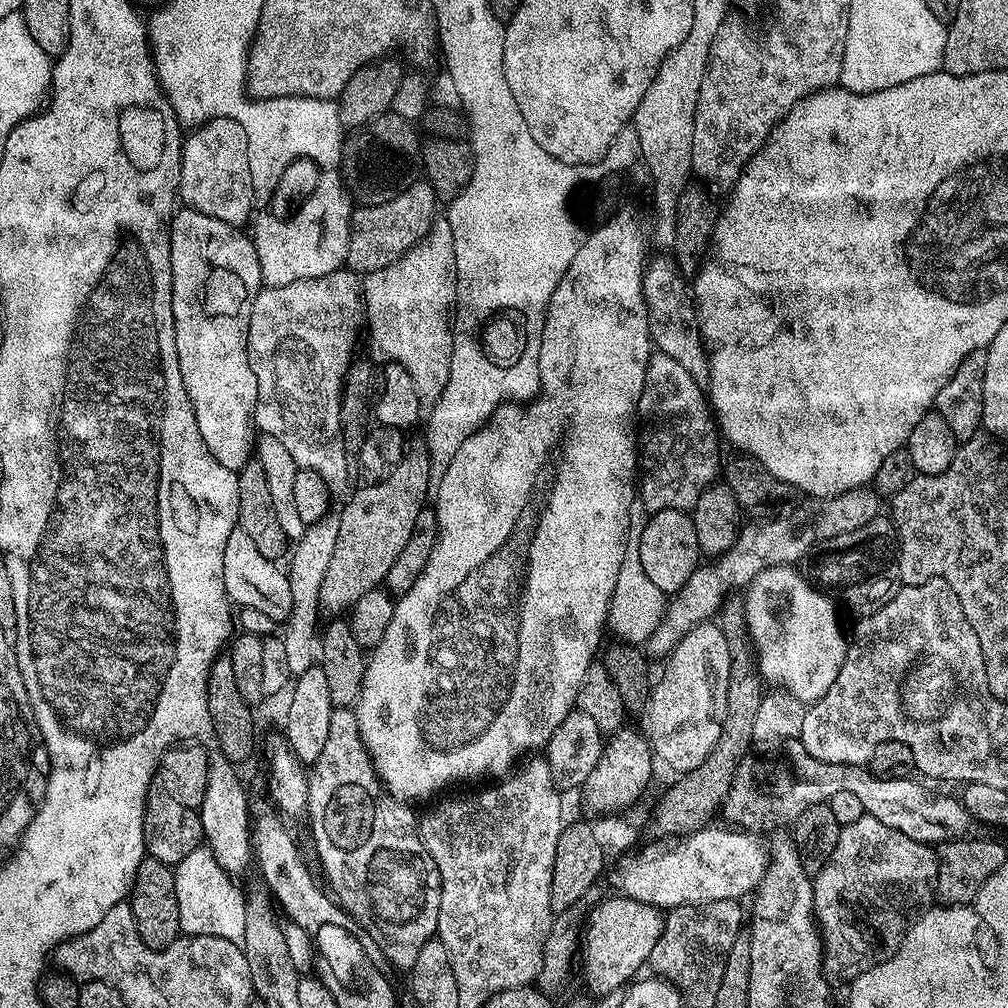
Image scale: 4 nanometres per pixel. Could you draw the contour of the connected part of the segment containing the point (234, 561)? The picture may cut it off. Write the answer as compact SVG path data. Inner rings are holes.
M236 527L226 538L226 550L222 554L222 574L224 575L224 589L229 601L240 608L265 612L269 618L277 622L288 619L292 609L290 598L290 582L287 571L275 560L261 554L258 546L254 546L246 534L246 530Z

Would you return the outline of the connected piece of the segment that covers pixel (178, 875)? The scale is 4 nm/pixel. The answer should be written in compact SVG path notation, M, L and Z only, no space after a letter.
M201 846L175 865L175 894L178 895L179 926L183 935L226 938L241 945L245 936L245 893L224 870L211 849Z

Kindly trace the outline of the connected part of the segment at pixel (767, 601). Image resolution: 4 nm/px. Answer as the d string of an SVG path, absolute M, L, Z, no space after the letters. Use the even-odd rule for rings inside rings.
M792 566L762 570L748 585L746 595L748 597L742 601L744 627L747 639L754 649L754 661L761 681L765 685L781 684L784 687L781 689L795 700L803 702L821 700L826 690L834 686L834 678L838 678L838 670L842 670L842 662L848 653L849 641L846 639L846 632L844 636L843 630L840 629L835 606L824 597L827 595L819 587L809 583Z

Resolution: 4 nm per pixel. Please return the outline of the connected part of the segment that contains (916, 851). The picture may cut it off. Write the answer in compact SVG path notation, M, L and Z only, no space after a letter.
M865 814L858 822L850 822L839 829L836 847L827 853L825 860L828 861L812 880L812 911L820 930L822 965L829 981L851 982L900 949L904 933L910 927L910 918L915 917L925 907L928 896L930 900L933 895L938 856L929 845L906 838L906 834L890 830L890 826L878 822L878 818Z

